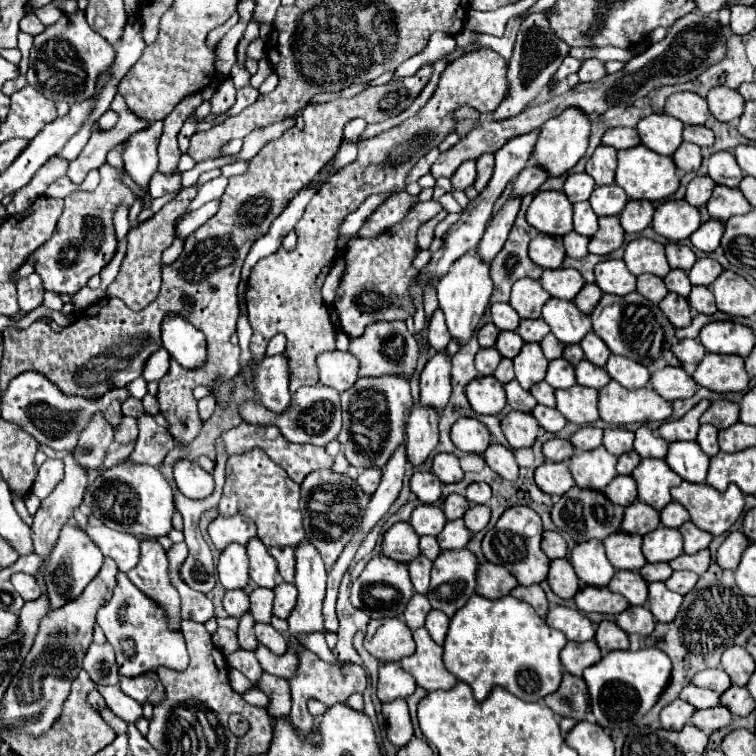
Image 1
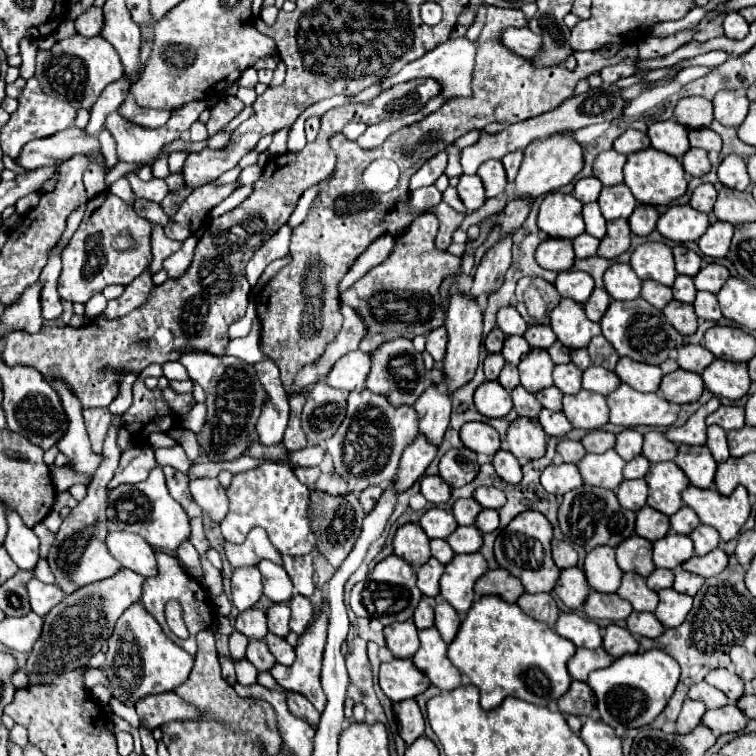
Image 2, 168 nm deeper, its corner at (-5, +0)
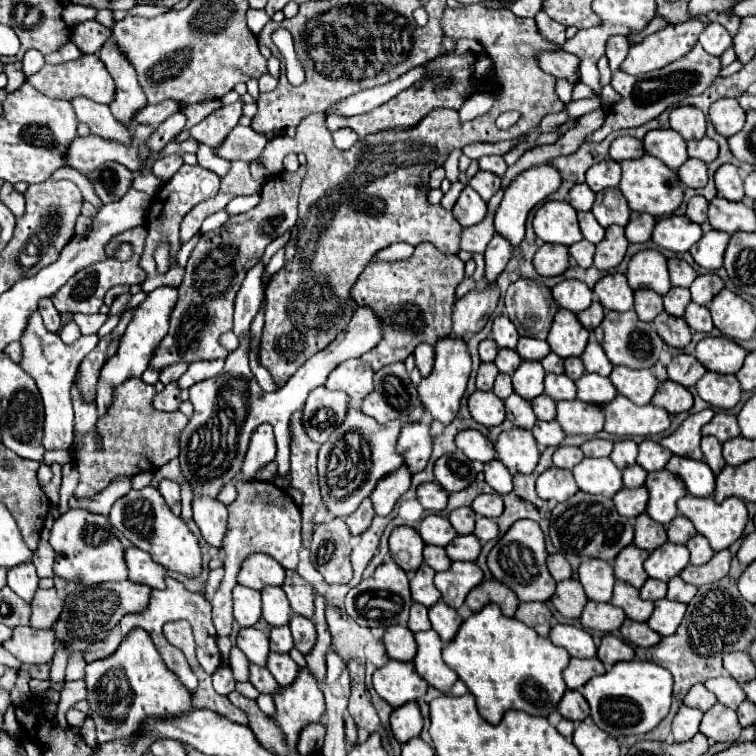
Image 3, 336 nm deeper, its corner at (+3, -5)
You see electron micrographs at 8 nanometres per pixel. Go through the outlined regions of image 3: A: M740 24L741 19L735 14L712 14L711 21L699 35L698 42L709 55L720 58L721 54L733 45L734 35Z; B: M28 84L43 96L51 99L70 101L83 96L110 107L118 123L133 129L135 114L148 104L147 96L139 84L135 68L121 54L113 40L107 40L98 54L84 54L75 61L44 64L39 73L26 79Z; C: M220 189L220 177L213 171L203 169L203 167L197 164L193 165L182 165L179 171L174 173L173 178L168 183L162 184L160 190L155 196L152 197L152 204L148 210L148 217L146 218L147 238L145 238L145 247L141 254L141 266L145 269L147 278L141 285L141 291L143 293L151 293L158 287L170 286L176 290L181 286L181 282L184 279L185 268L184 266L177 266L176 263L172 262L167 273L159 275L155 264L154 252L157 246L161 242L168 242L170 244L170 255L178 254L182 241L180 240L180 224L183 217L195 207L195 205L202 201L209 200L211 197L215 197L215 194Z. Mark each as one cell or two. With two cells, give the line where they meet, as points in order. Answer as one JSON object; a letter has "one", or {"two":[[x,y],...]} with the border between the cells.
{"A":{"two":[[711,21],[718,22],[732,38]]},"B":{"two":[[98,54],[98,58],[104,65],[115,87],[114,99],[109,105]]},"C":"one"}

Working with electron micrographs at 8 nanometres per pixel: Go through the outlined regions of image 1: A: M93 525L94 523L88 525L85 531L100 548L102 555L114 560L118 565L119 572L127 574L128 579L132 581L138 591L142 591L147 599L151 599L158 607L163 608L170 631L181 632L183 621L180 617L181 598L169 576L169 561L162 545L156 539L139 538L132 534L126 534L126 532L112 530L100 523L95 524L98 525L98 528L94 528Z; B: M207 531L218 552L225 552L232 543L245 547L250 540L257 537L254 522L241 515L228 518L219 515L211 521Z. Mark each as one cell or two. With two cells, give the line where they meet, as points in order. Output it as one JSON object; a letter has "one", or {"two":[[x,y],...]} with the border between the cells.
{"A":{"two":[[141,538],[138,546],[139,559],[126,573]]},"B":"one"}

